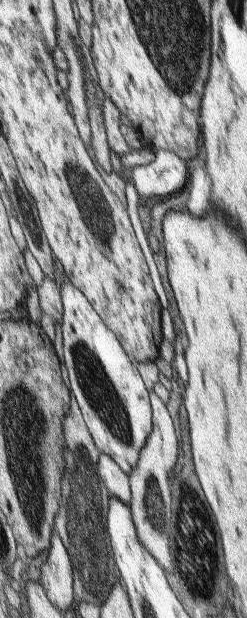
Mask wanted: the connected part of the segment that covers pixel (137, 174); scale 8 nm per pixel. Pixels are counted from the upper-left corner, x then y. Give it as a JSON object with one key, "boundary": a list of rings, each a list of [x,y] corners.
{"boundary":[[[157,150],[154,156],[155,160],[149,164],[131,169],[130,177],[140,201],[166,201],[180,193],[187,181],[184,161],[179,154],[169,150]]]}

